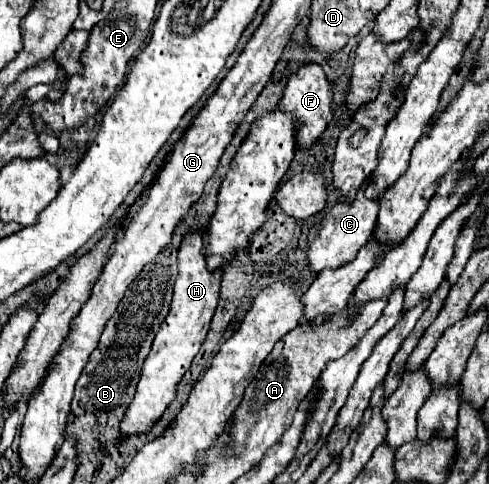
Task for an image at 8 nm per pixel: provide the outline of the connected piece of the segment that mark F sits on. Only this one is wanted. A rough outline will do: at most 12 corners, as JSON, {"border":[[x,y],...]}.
{"border":[[319,64],[289,76],[279,106],[295,116],[297,146],[333,118],[333,90]]}

